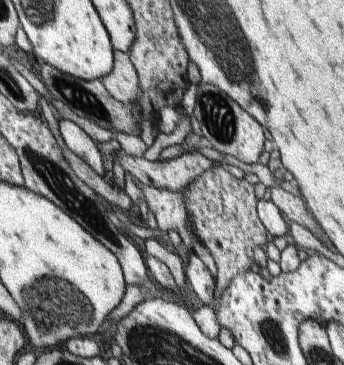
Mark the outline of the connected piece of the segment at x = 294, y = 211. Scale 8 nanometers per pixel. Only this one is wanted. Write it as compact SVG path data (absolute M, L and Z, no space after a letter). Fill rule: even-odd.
M268 188L271 190L271 198L289 221L297 222L313 232L321 241L326 235L324 229L315 219L313 212L308 208L305 199L295 196L283 188Z

